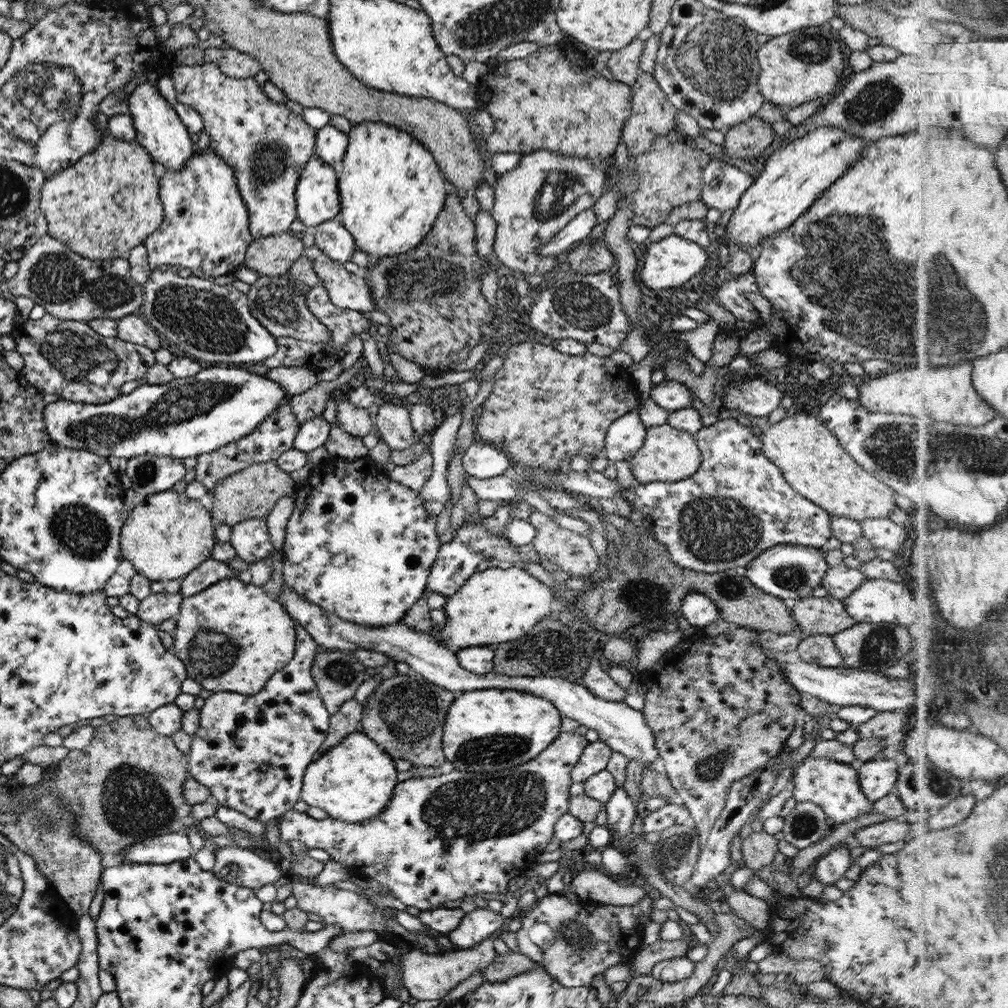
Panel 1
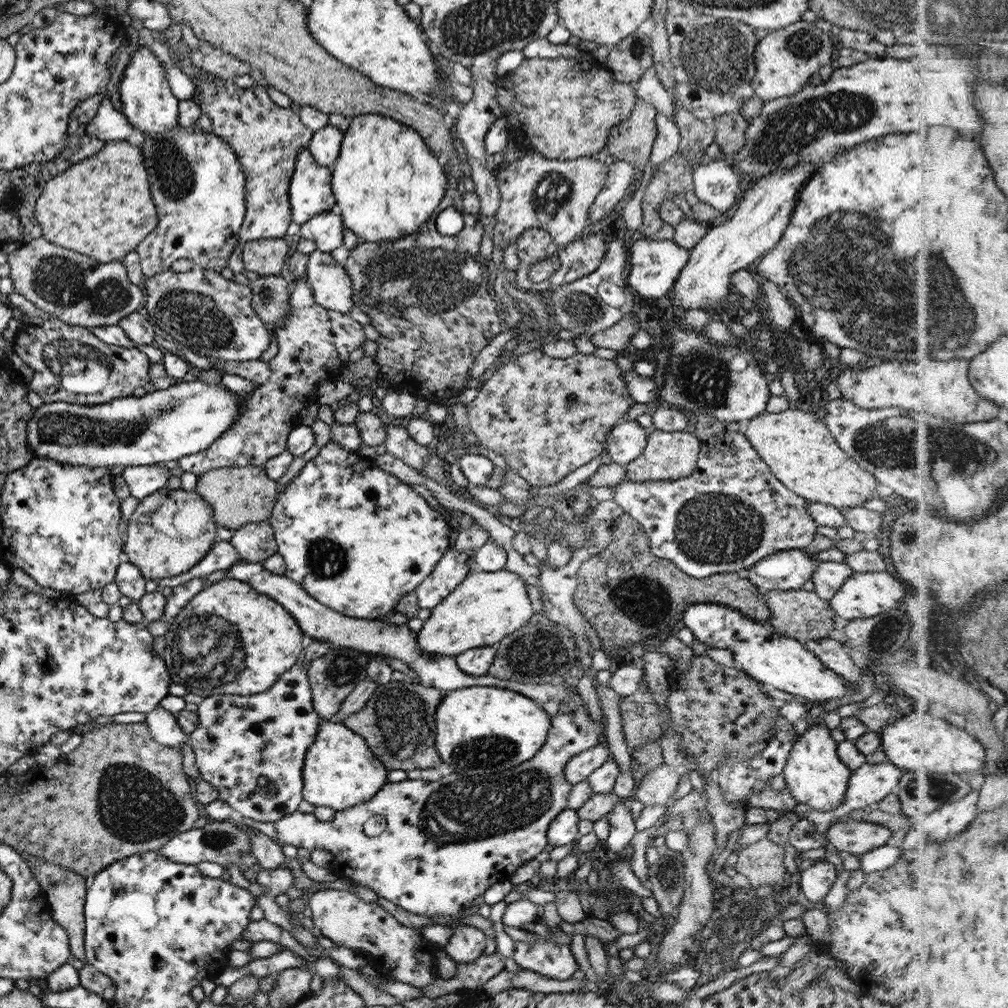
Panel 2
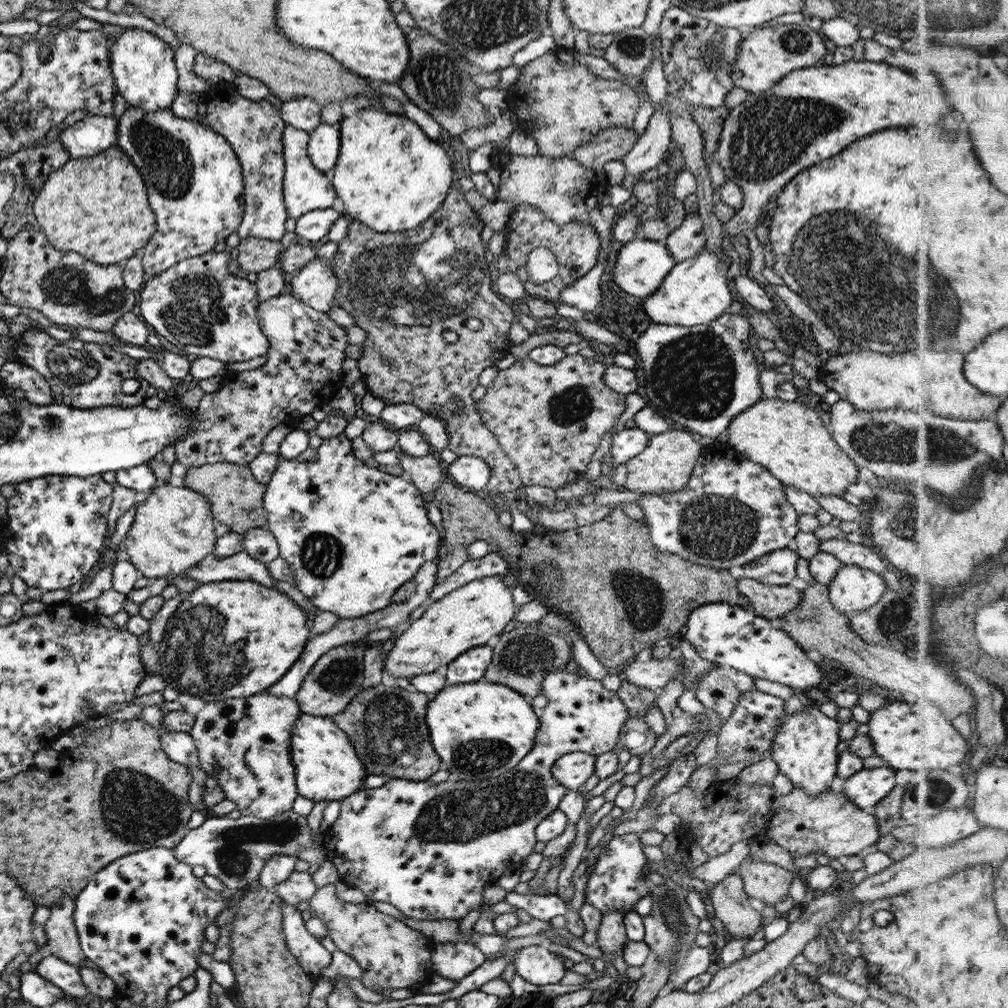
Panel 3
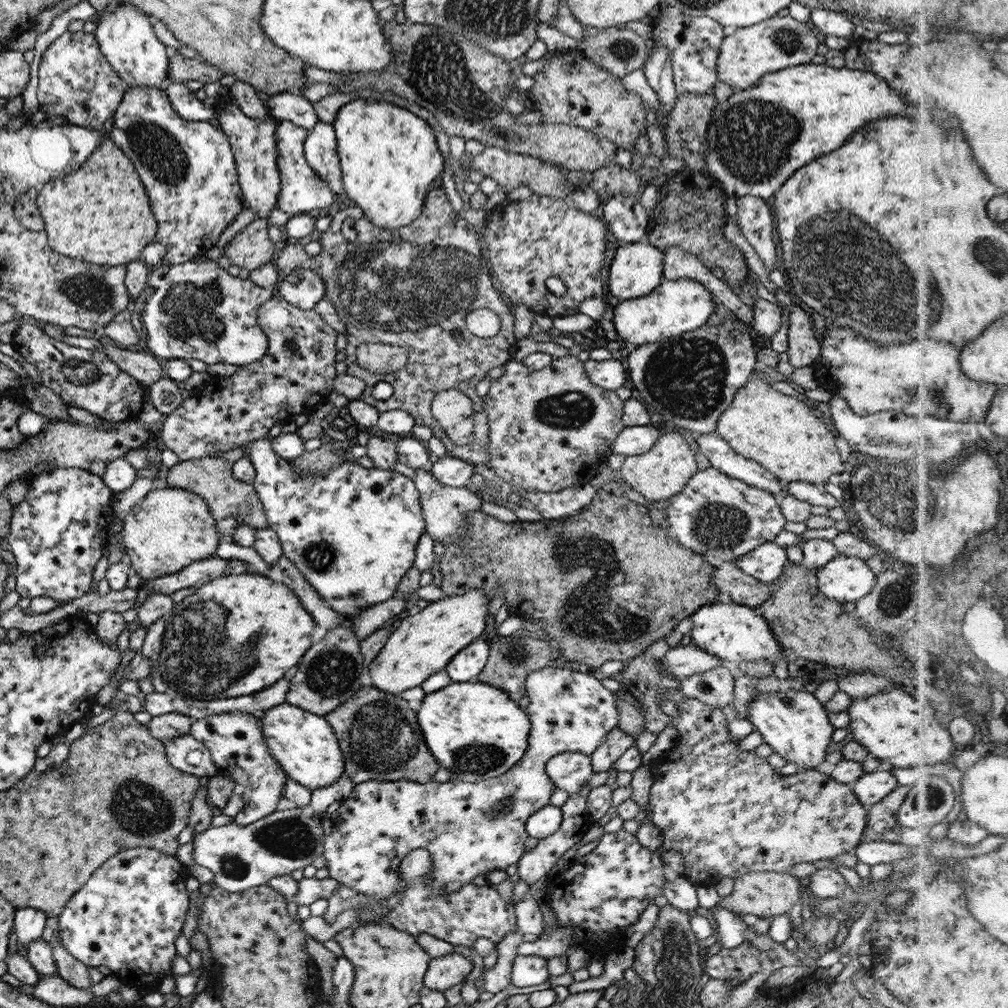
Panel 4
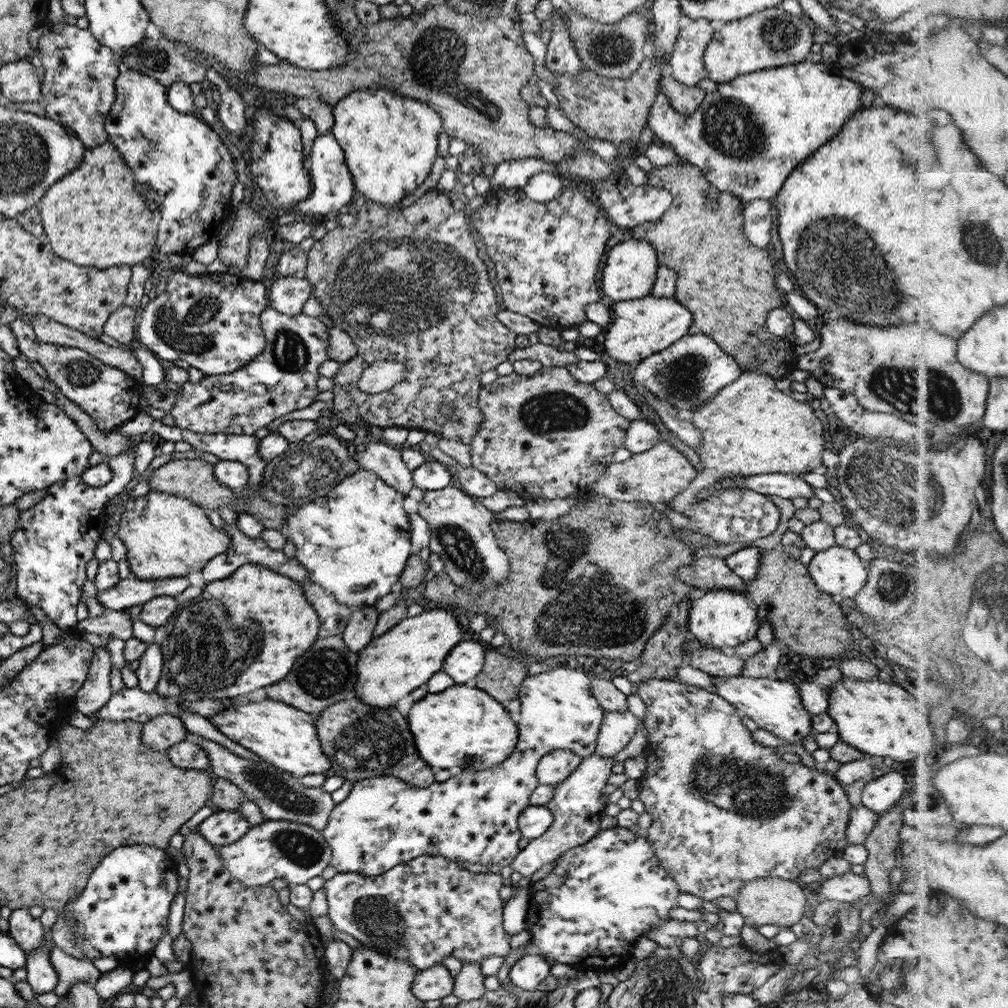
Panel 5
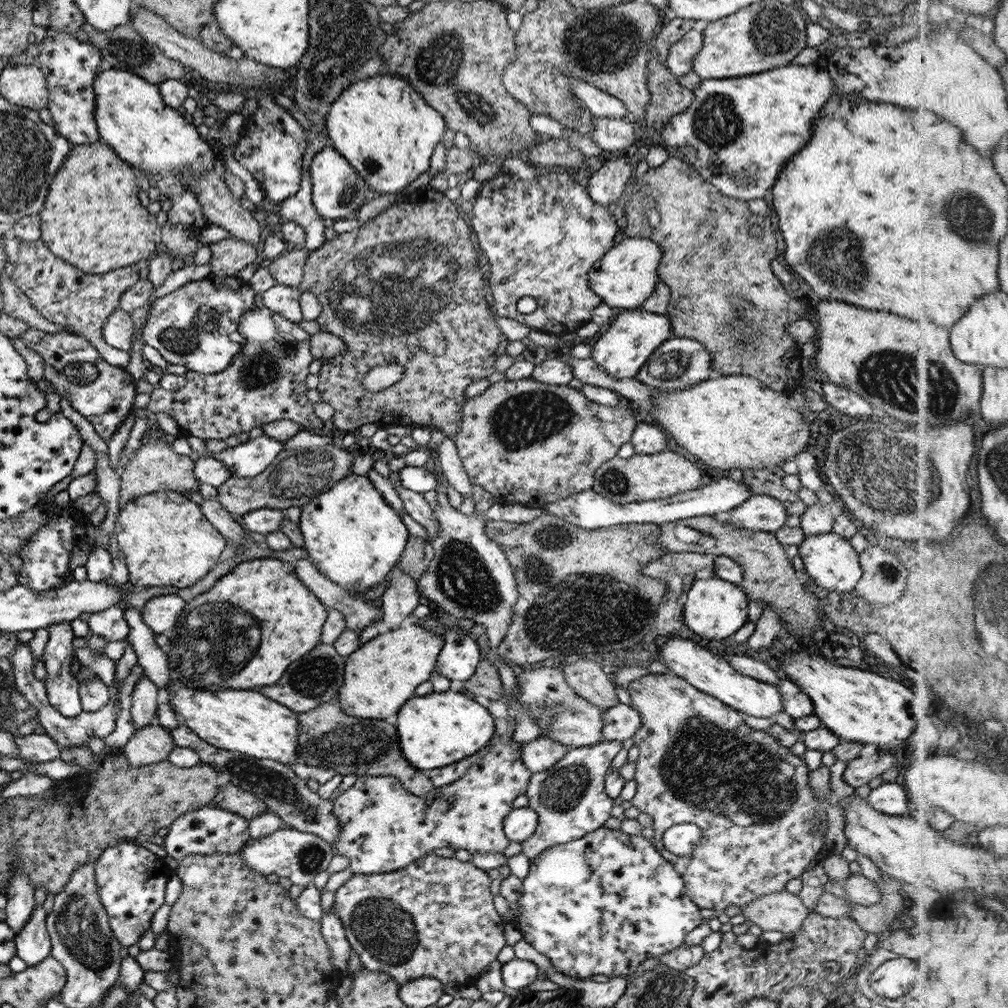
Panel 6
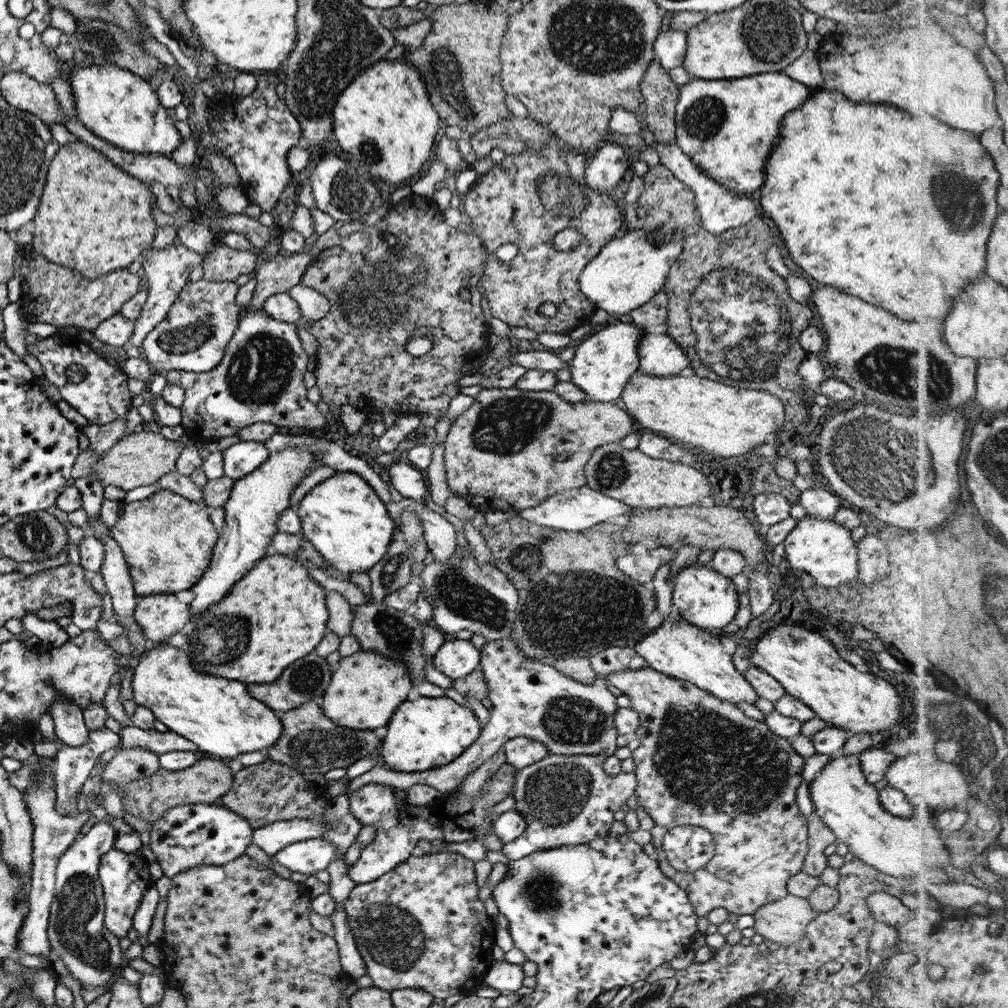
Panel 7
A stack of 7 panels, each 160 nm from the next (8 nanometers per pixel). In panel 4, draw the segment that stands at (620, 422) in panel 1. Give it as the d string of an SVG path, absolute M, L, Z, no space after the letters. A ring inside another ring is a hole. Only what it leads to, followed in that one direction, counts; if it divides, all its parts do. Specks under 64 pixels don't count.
M655 424L623 427L610 446L610 452L635 456L647 452L659 433Z

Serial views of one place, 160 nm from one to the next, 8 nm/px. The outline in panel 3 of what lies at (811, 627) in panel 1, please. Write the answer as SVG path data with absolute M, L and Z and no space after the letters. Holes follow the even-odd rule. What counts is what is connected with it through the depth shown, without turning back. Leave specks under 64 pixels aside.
M744 577L736 580L736 587L748 600L751 611L773 623L800 601L800 591L788 585L766 585Z

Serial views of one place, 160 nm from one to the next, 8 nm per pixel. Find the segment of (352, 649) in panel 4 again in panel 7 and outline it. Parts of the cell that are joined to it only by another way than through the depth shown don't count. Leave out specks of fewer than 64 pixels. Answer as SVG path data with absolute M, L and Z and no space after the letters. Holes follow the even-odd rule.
M313 652L307 654L303 660L295 660L293 664L286 666L273 682L261 684L244 683L246 691L255 699L260 700L267 708L275 712L285 712L290 708L299 706L307 701L313 701L318 705L322 701L322 694L328 685L332 673L325 661L325 657L315 656Z

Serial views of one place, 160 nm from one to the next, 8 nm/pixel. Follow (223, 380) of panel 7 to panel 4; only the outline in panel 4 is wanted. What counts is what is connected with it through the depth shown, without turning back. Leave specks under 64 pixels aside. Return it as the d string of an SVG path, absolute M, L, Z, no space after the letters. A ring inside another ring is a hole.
M275 295L257 309L256 321L268 340L265 354L259 360L238 366L231 376L225 376L225 387L221 378L211 385L201 386L160 420L161 442L178 456L179 461L216 456L216 452L242 448L243 443L266 437L274 424L292 419L297 414L313 412L315 406L326 402L328 394L333 391L332 380L337 376L334 369L337 332L333 327L313 309L297 308Z

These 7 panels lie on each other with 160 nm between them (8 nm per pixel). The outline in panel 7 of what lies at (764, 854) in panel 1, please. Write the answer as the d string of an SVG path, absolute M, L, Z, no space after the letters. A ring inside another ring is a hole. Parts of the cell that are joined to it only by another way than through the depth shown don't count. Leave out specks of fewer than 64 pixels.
M787 893L779 900L760 906L751 916L755 934L764 940L789 945L806 934L806 926L817 913L809 901Z

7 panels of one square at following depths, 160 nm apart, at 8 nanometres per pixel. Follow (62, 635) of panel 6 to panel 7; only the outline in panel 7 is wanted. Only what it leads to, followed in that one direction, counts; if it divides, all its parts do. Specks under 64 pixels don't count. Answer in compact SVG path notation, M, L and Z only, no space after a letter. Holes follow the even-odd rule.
M56 698L49 710L54 734L69 746L79 746L88 739L88 729L82 719L82 711L66 698Z

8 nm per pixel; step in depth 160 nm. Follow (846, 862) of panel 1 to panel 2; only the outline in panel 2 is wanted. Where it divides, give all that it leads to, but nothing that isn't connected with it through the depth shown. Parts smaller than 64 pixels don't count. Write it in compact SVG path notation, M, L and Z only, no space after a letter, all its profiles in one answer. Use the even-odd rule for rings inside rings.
M822 860L806 863L799 869L798 888L803 896L812 903L822 900L835 880L835 868Z

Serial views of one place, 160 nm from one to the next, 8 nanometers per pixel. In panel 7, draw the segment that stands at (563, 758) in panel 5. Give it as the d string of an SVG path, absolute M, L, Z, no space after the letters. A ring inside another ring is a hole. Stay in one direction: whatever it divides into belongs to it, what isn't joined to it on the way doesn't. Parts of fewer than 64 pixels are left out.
M515 737L503 743L505 763L515 769L525 768L549 755L544 744L525 737Z

